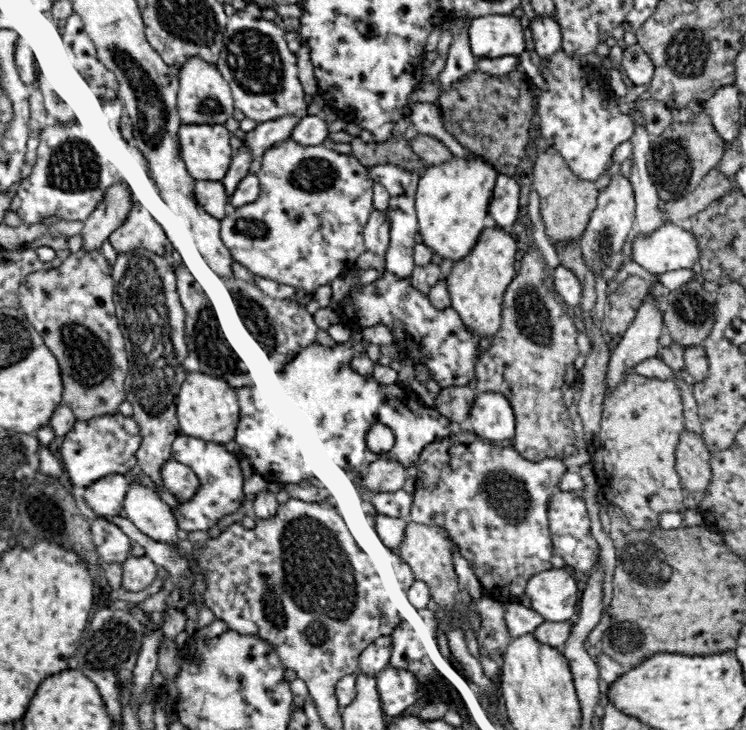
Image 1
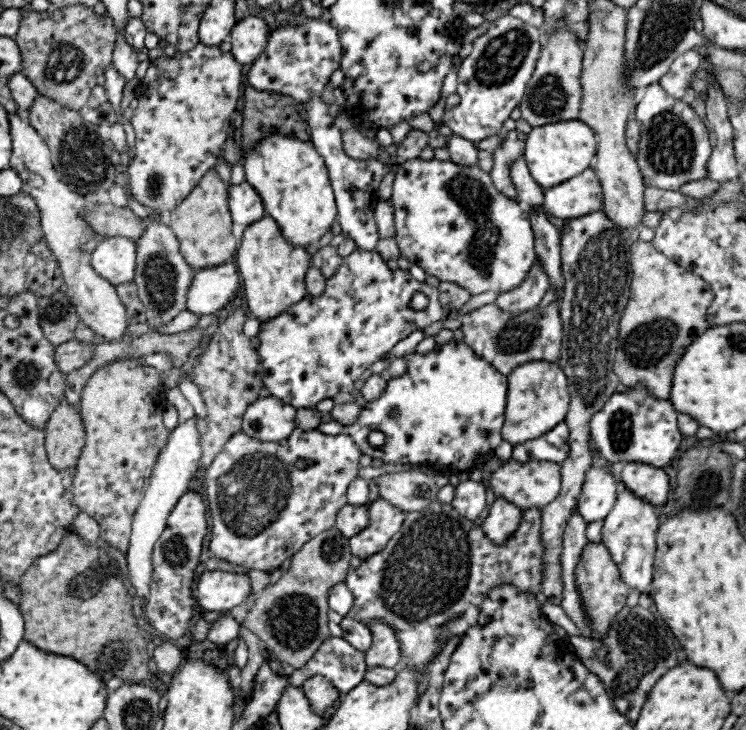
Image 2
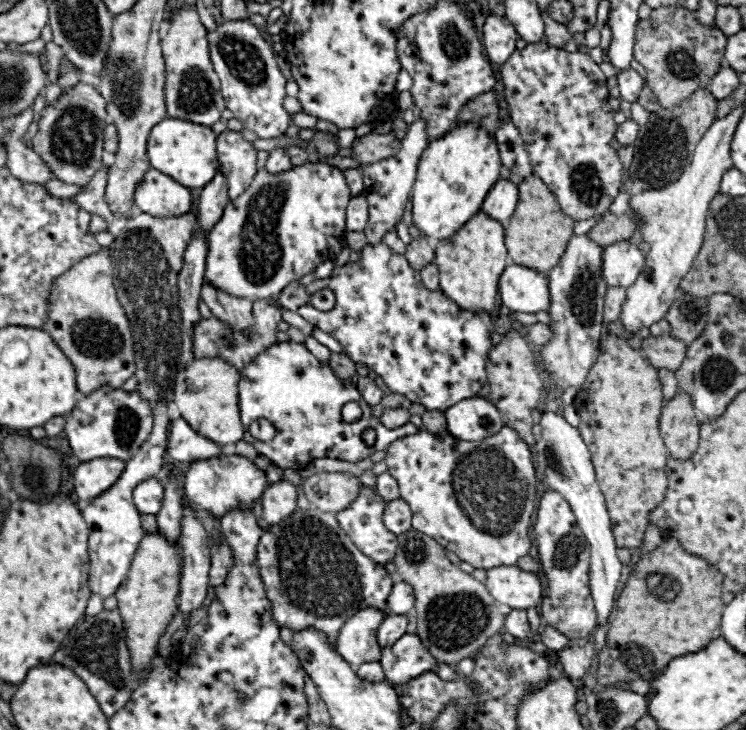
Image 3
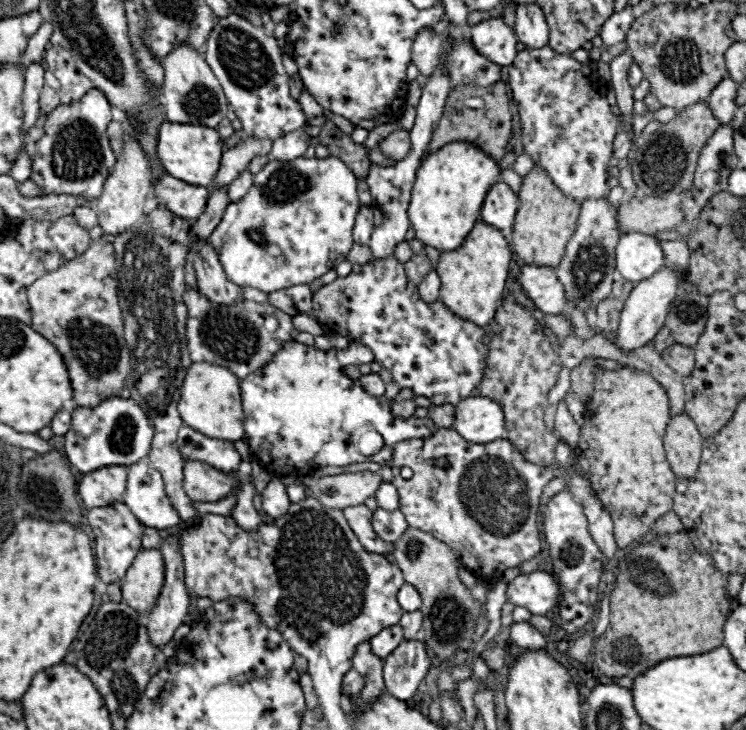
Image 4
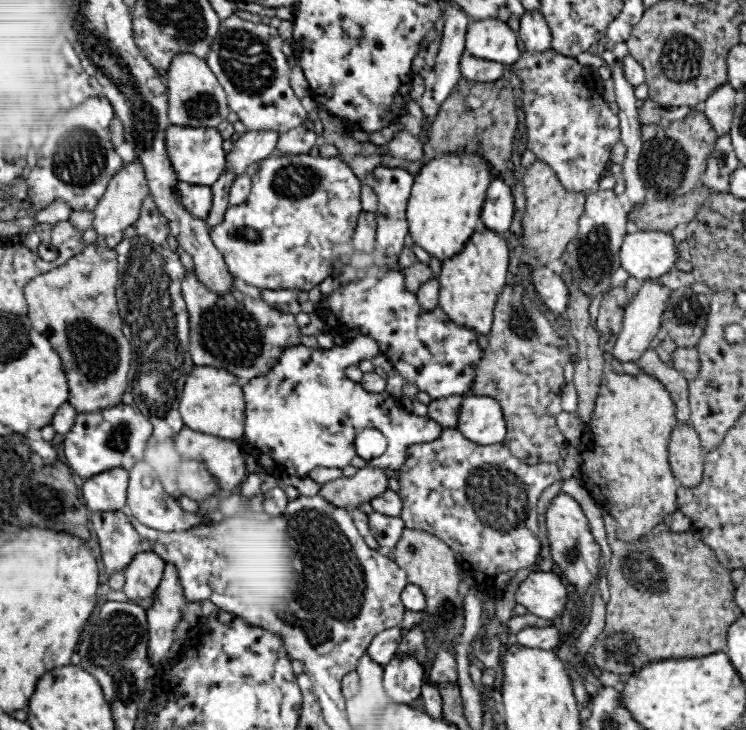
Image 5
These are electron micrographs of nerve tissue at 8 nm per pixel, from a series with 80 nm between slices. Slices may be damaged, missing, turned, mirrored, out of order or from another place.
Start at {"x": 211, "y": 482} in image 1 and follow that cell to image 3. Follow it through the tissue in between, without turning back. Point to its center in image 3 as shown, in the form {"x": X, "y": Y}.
{"x": 184, "y": 446}

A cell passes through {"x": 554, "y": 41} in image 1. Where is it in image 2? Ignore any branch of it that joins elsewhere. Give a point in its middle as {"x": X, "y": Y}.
{"x": 219, "y": 21}

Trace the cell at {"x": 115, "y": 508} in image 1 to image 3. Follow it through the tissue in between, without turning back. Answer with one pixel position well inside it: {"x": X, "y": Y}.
{"x": 92, "y": 479}

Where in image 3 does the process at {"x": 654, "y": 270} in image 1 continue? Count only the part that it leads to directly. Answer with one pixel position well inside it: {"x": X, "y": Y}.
{"x": 620, "y": 263}

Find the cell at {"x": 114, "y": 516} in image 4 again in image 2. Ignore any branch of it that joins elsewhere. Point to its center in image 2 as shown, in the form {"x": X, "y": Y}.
{"x": 630, "y": 530}

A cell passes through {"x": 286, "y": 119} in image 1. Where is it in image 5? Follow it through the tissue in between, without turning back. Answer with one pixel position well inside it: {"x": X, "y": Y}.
{"x": 254, "y": 145}

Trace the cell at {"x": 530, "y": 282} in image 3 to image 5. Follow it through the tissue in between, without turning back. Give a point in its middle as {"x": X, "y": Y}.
{"x": 553, "y": 292}

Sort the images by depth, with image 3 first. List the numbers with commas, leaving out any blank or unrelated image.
3, 2, 4, 5, 1

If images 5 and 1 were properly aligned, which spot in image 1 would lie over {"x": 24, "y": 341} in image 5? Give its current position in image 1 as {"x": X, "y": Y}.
{"x": 22, "y": 342}

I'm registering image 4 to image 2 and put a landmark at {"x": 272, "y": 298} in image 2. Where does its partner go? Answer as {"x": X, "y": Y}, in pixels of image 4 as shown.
{"x": 473, "y": 298}

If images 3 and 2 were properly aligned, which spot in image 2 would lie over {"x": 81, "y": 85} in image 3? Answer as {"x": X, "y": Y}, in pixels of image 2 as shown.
{"x": 664, "y": 85}

